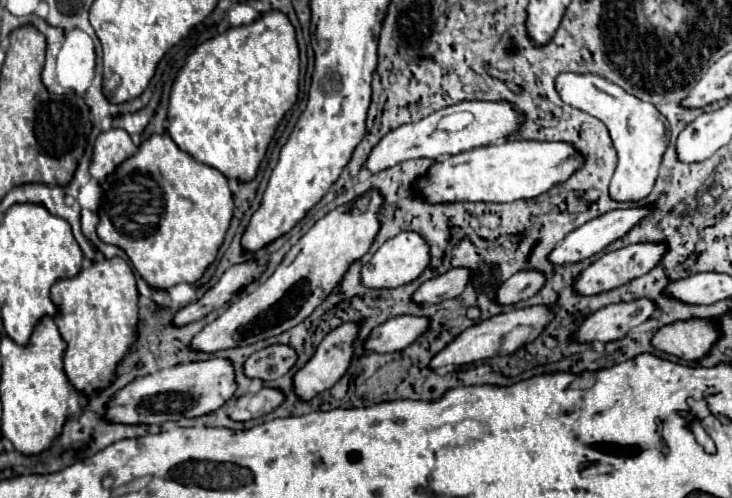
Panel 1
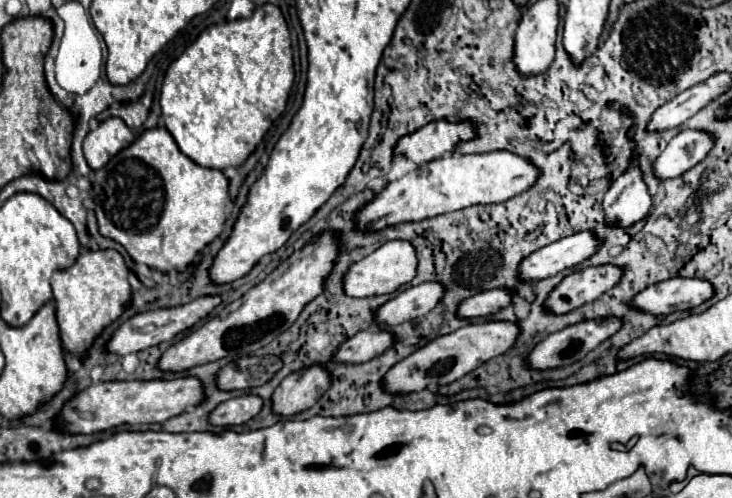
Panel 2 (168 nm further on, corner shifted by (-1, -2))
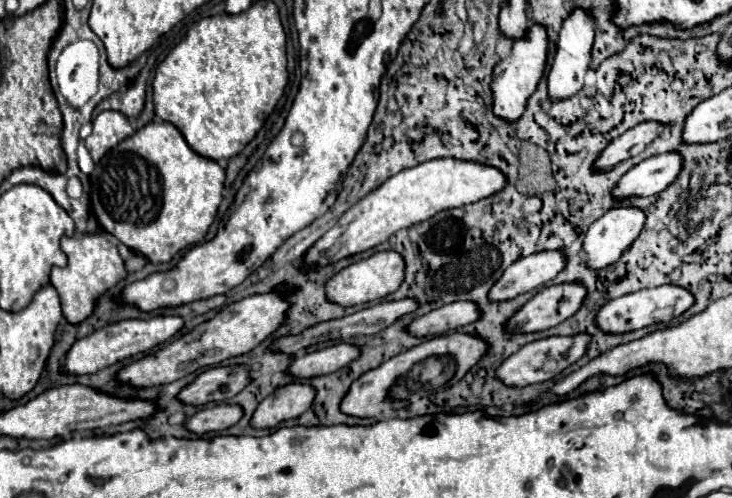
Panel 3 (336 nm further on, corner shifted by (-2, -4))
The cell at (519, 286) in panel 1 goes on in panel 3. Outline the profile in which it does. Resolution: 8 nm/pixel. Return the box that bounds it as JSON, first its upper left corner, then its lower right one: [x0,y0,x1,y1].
[409,301,481,337]

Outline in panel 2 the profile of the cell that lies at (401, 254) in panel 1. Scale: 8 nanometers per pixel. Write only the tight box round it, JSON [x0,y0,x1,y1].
[344,241,416,297]

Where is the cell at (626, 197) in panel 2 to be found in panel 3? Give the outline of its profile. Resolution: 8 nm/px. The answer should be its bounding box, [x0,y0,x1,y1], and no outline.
[583,207,645,269]

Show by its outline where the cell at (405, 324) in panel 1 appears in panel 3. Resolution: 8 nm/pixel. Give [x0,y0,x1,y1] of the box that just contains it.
[289,343,361,379]

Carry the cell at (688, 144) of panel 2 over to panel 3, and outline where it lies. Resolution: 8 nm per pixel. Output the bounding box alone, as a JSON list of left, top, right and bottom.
[613,151,683,199]

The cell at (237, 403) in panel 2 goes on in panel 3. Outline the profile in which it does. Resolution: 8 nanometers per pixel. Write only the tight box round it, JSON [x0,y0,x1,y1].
[185,403,243,435]

